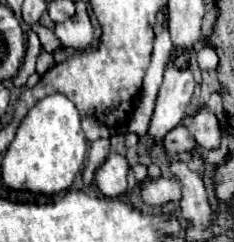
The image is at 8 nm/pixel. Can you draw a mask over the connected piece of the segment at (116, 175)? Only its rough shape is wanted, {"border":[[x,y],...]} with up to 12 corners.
{"border":[[110,154],[96,170],[96,190],[102,196],[126,194],[128,160]]}

